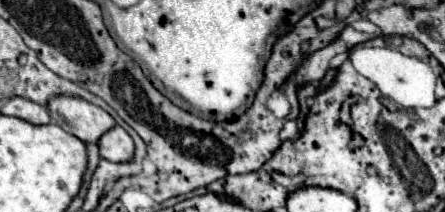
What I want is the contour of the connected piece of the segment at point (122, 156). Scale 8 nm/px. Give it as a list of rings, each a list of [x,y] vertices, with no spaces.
[[[114,126],[98,140],[100,156],[110,162],[128,162],[134,154],[134,142],[124,128]]]

